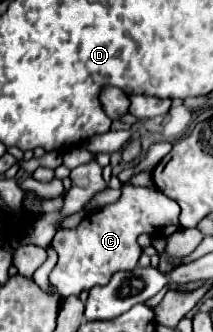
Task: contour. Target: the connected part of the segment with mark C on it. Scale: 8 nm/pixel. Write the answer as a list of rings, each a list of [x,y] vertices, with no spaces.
[[[123,186],[121,198],[87,214],[73,230],[57,232],[51,246],[59,254],[59,262],[49,274],[49,282],[61,292],[63,298],[89,292],[93,286],[103,286],[115,272],[133,270],[139,260],[137,236],[141,232],[177,232],[179,230],[179,206],[155,186],[133,188]]]

